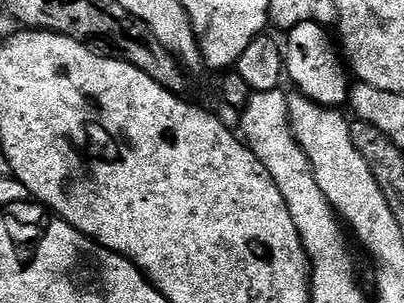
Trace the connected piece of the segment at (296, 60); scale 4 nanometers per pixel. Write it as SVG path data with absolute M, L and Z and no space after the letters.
M312 22L297 24L297 28L286 31L285 74L288 79L291 77L291 82L295 85L294 89L298 93L304 94L318 106L339 108L349 98L349 81L347 82L349 74L332 35L330 38L327 34L330 33L324 27Z

